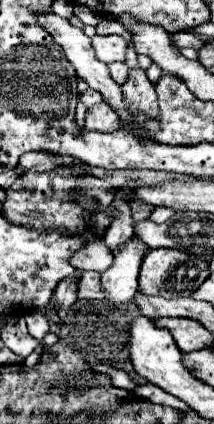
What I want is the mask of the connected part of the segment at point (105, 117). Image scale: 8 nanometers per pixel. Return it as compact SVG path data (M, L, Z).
M98 103L86 111L86 129L98 133L118 131L118 115L106 103Z

